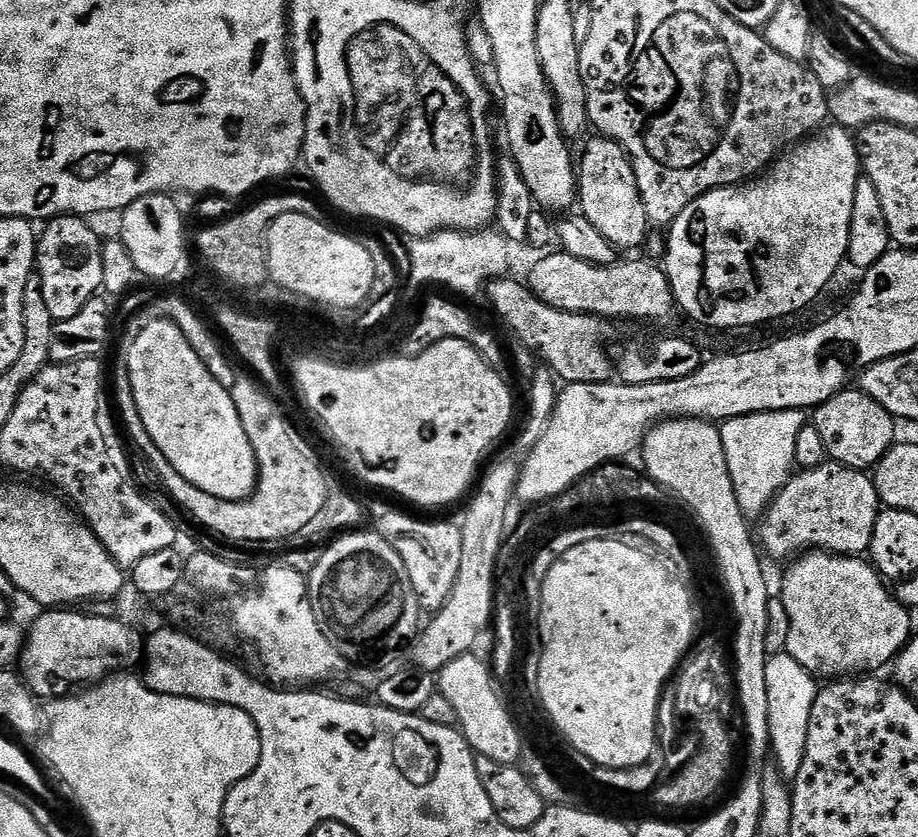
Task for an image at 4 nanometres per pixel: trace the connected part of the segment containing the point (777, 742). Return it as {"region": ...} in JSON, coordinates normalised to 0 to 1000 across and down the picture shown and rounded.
{"region":[[[857,781],[838,783],[834,791],[834,839],[839,839],[837,886],[840,902],[845,903],[850,922],[865,930],[874,920],[874,906],[878,901],[878,879],[882,877],[882,851],[891,826],[890,809],[880,803]]]}

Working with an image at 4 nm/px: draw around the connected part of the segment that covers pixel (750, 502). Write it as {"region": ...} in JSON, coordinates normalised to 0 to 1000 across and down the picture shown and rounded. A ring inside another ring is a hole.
{"region":[[[847,490],[846,492],[827,492],[813,495],[798,502],[790,502],[783,508],[786,519],[786,533],[791,538],[791,557],[795,557],[795,576],[800,581],[800,595],[804,595],[804,605],[812,618],[831,618],[841,603],[841,597],[863,572],[867,559],[865,532],[869,528],[869,514],[878,505],[877,493],[873,490]]]}

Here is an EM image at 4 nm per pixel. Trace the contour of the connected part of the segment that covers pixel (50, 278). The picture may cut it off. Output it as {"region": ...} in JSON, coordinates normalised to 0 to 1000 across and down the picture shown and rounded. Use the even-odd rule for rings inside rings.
{"region":[[[58,258],[47,269],[39,293],[39,319],[46,337],[46,356],[50,356],[50,366],[54,370],[58,382],[81,380],[94,361],[106,357],[112,345],[111,337],[111,282],[99,272],[97,264],[89,258]]]}

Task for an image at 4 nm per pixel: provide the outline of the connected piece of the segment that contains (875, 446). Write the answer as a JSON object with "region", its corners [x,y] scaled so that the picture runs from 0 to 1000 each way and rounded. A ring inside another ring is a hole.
{"region":[[[920,466],[908,471],[887,492],[891,520],[902,539],[902,550],[920,554],[923,559],[953,560],[959,548],[977,529],[977,503],[952,476],[936,466]]]}

